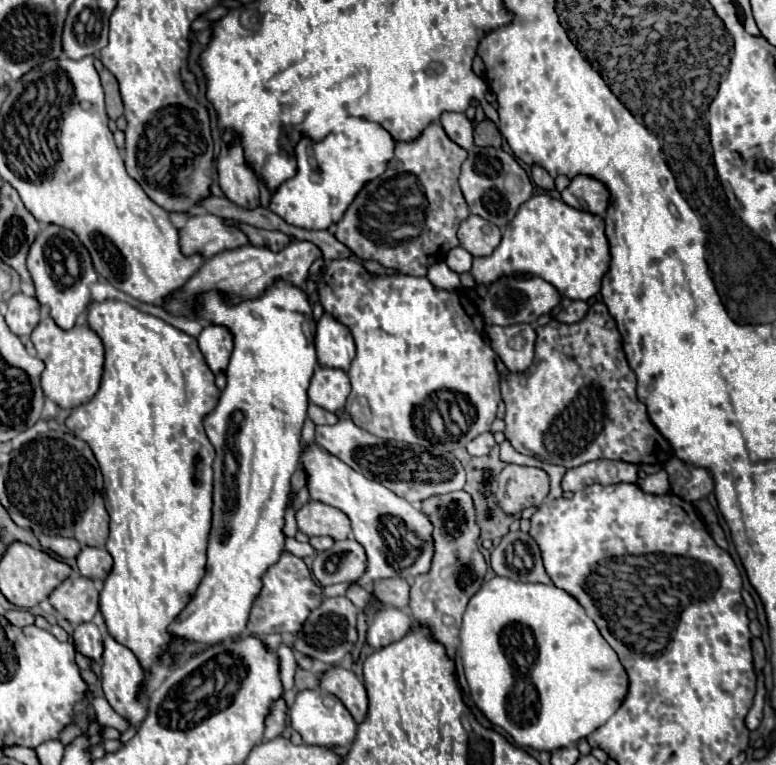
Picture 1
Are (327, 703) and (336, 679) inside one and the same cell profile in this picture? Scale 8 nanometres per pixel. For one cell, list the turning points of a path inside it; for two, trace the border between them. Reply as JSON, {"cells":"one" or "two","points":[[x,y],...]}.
{"cells":"two","points":[[320,687],[322,690],[337,696],[349,710],[349,713],[351,713],[355,723],[358,724]]}

